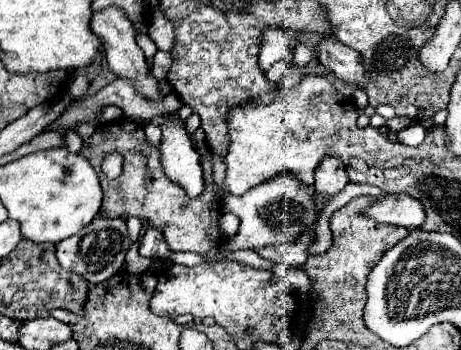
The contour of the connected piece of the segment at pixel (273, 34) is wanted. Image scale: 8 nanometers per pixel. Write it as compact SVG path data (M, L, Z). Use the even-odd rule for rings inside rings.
M267 28L263 32L263 44L259 50L259 62L263 60L263 64L261 64L263 72L287 56L287 44L289 44L289 36L283 28Z

